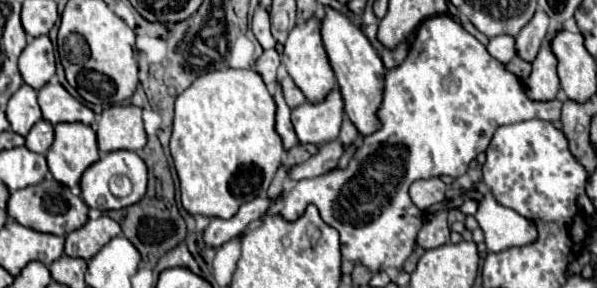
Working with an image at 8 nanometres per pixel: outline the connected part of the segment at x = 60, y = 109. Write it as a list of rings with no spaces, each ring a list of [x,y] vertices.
[[[53,77],[47,85],[43,85],[43,89],[37,91],[37,99],[43,111],[43,119],[49,121],[51,125],[63,121],[67,123],[79,121],[85,125],[93,125],[95,121],[95,113],[83,103],[79,103],[73,95],[69,95],[65,87],[57,81],[57,77]]]

